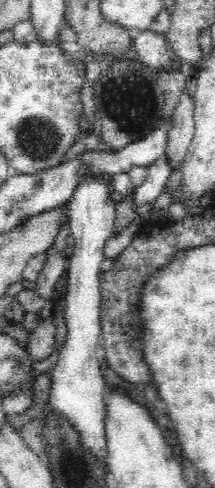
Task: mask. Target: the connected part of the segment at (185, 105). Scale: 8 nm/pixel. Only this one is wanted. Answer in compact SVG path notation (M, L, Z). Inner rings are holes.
M183 93L177 109L172 114L174 119L172 128L168 133L165 158L171 171L179 169L184 162L188 147L194 135L194 99Z

